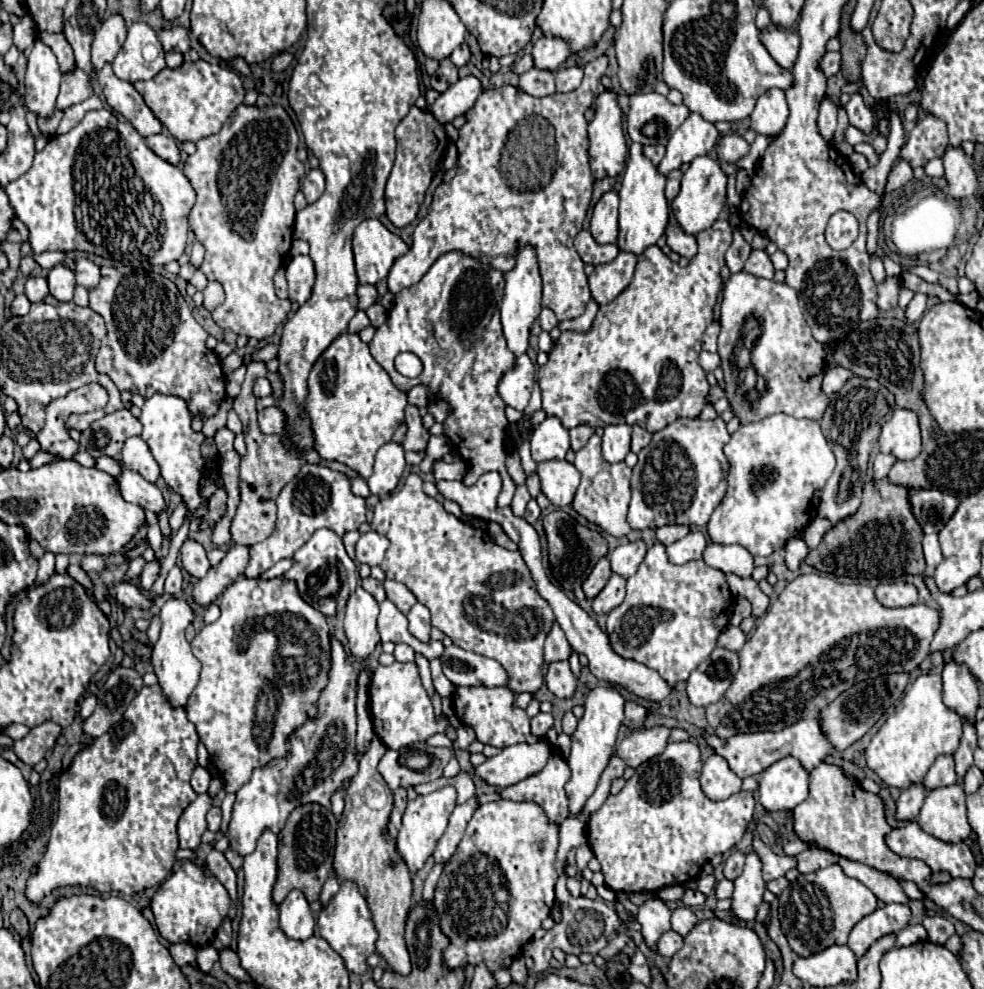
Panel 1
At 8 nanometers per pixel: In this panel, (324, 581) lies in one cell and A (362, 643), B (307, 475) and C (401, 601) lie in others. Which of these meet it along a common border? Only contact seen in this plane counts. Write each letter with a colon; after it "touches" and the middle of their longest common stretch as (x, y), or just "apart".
A: touches (348, 598)
B: touches (312, 535)
C: apart

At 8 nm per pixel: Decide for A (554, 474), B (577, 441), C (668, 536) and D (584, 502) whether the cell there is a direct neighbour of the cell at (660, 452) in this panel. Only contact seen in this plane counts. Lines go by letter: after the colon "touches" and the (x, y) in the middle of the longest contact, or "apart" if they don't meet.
A: apart
B: apart
C: touches (674, 523)
D: touches (629, 501)

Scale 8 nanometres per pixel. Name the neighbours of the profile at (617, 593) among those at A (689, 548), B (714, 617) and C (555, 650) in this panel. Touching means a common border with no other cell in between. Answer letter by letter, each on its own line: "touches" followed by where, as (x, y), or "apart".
A: apart
B: touches (623, 599)
C: apart

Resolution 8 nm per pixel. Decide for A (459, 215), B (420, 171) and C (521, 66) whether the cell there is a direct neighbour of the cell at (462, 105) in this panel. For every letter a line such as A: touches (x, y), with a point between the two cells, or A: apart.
A: touches (474, 102)
B: touches (436, 118)
C: apart

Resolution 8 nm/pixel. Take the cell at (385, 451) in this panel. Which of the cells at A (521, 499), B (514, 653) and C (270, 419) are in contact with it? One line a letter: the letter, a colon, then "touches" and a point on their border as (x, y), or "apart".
A: apart
B: touches (388, 494)
C: apart

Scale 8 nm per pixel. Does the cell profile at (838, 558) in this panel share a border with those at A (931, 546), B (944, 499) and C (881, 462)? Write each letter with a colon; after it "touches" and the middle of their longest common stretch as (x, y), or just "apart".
A: touches (923, 552)
B: touches (914, 513)
C: touches (878, 479)

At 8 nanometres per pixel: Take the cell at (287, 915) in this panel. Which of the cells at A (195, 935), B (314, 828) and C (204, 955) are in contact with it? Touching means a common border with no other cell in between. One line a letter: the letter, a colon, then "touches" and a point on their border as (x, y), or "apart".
A: apart
B: touches (291, 891)
C: apart

